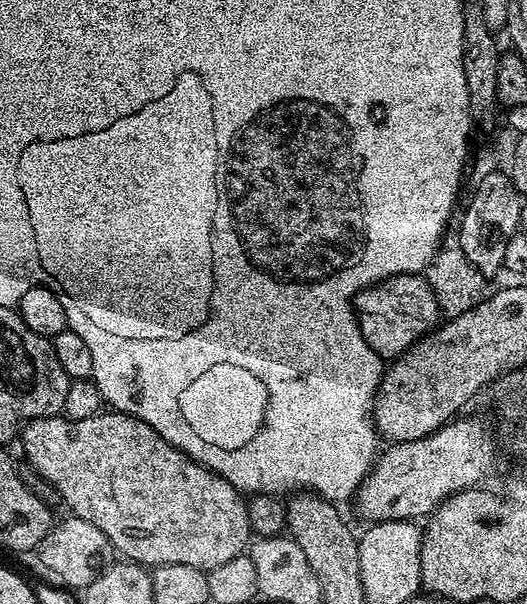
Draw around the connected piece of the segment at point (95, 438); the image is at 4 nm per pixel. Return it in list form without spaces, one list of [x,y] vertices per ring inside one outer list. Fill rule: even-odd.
[[[102,410],[91,418],[82,420],[71,420],[64,414],[56,416],[44,416],[38,420],[32,420],[25,425],[20,437],[19,445],[25,451],[25,456],[29,459],[29,464],[41,475],[40,479],[46,484],[50,484],[61,496],[61,504],[69,507],[68,511],[72,515],[83,518],[83,522],[91,522],[91,526],[99,526],[103,534],[113,543],[114,549],[121,552],[126,561],[142,566],[156,566],[158,564],[182,564],[183,566],[195,566],[206,574],[215,566],[223,566],[223,562],[231,562],[231,558],[242,555],[250,547],[251,529],[249,527],[249,505],[246,497],[238,492],[231,482],[227,482],[219,474],[215,474],[210,468],[204,468],[201,464],[196,464],[189,456],[182,454],[175,446],[171,446],[147,422],[139,418],[129,416],[125,412],[116,410]]]

